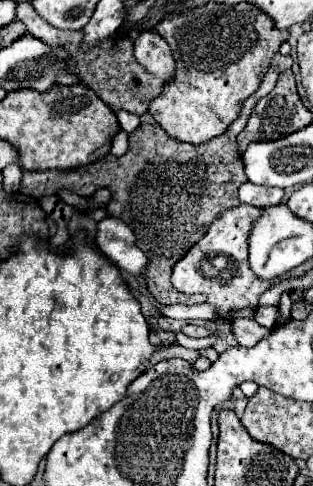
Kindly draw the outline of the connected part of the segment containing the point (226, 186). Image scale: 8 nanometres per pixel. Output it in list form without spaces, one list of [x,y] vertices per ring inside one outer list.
[[[276,53],[274,59],[272,59],[272,65],[268,69],[268,73],[264,75],[258,91],[254,95],[250,95],[244,105],[242,105],[242,111],[240,111],[240,117],[228,127],[228,131],[216,139],[210,139],[208,143],[200,143],[200,145],[190,145],[190,143],[184,143],[184,141],[178,141],[178,139],[172,139],[158,123],[152,123],[152,125],[140,125],[136,131],[128,133],[128,139],[130,139],[130,147],[126,151],[126,155],[122,157],[112,157],[112,155],[106,155],[102,159],[98,159],[96,163],[90,163],[90,165],[84,165],[84,167],[78,167],[74,171],[42,171],[42,173],[28,173],[24,171],[24,177],[22,177],[22,185],[20,185],[20,191],[24,195],[32,195],[32,197],[42,197],[42,195],[54,195],[56,189],[70,189],[72,193],[78,193],[80,197],[92,197],[100,187],[106,187],[112,197],[110,201],[106,203],[106,211],[110,217],[120,217],[124,223],[128,223],[128,227],[134,231],[136,235],[136,245],[144,251],[144,255],[148,257],[148,267],[144,271],[144,281],[146,281],[146,287],[148,291],[154,295],[154,299],[162,305],[193,305],[201,304],[207,301],[207,297],[203,294],[193,294],[193,296],[186,295],[184,293],[178,293],[172,283],[170,283],[170,275],[172,275],[172,265],[180,259],[180,255],[184,255],[206,231],[208,231],[208,225],[212,223],[212,219],[216,219],[216,215],[220,215],[222,211],[226,209],[232,209],[236,207],[240,201],[238,201],[238,187],[242,183],[248,181],[248,177],[244,175],[244,167],[242,167],[242,157],[240,157],[240,151],[236,147],[236,135],[244,129],[254,105],[258,103],[260,97],[266,97],[274,85],[276,85],[276,79],[278,79],[278,73],[284,71],[284,69],[290,69],[292,67],[292,57],[286,57],[286,55],[280,55]]]

